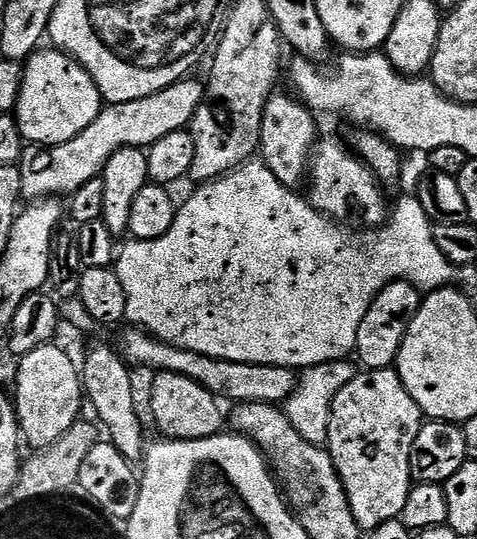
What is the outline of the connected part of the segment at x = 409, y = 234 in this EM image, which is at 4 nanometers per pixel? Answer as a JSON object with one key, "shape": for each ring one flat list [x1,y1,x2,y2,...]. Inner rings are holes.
{"shape":[[252,159,250,161,243,162,242,165,238,165,231,172,223,174,221,177,216,177,214,181,202,182,195,190,191,193,191,198,187,202,180,204,175,211,175,218,171,220,171,225,166,229,161,236,156,237,150,241,136,241,134,239,127,239,127,242,122,242,121,248,118,250,117,256,113,262,113,268,115,273,121,279,121,287,125,287,125,311,127,312,126,320,132,321,132,326,142,327,146,332,150,333,151,336,158,339,158,341,164,341,167,345,172,345,178,349,184,349,185,351,193,351,194,353,200,353,201,355,209,355,213,359,225,359,226,361,232,361,233,363,257,363,258,365,276,365,277,367,285,367,286,369,293,369,296,371,302,371,313,367,314,365,320,365,326,361,342,361,350,358,355,352,355,344,357,343,357,327,361,327,361,319,365,319,365,311,369,311,369,307,373,303,373,299,385,286,391,281,405,280,411,285,414,285,416,289,420,291,430,291,433,289,442,289,450,286,451,281,457,273,456,266,449,263,449,259,445,259,445,255,441,255,441,249,437,247,437,243,433,239,432,220,425,215,425,207,421,207,418,196,411,195,411,197,403,197,399,202,394,202,393,210,390,215,386,218,385,227,375,227,370,231,363,231,367,233,354,233,353,230,347,229,346,224,340,223,330,217,326,217,325,214,319,213,312,207,310,200,306,196,300,195,298,197,294,188,288,187,280,183,277,179,277,175,273,175,273,171,269,171,267,164,261,159]]}

